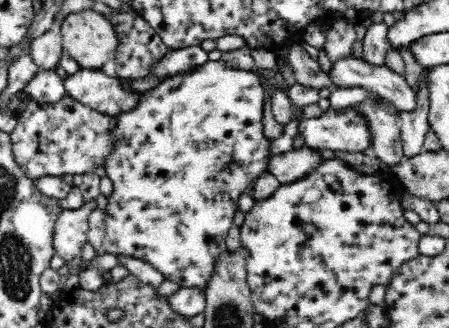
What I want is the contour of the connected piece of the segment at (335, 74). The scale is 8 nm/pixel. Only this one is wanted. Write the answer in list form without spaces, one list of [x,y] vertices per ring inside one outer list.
[[[354,56],[337,60],[330,71],[336,87],[365,88],[392,103],[401,114],[412,114],[417,107],[416,92],[403,75],[390,69],[387,64],[372,66]]]

